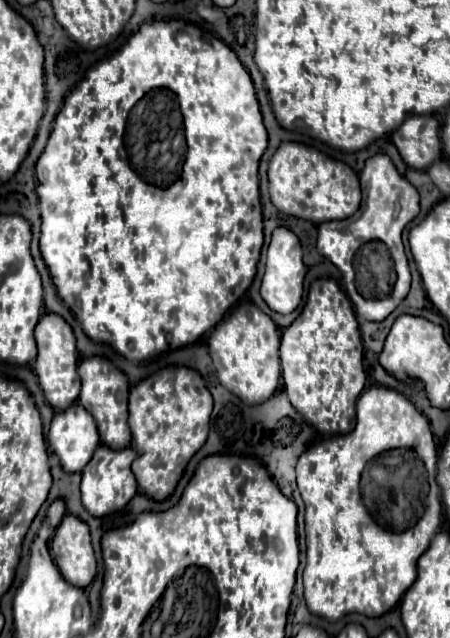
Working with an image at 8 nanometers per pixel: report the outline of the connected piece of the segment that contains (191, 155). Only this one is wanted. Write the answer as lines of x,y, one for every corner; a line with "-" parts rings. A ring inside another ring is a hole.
156,19
150,23
142,23
140,29
124,43
124,47
116,55
94,65
86,73
86,77
70,91
70,95
66,95
64,105
54,119
48,143
36,163
36,193
42,213
40,251
58,289
58,295
76,313
84,333
90,339
110,343
118,353
122,353
130,361
140,363
156,353
166,351
168,347
194,343
198,337
210,331
222,319
222,315
244,295
256,275
256,263
260,259
260,249
264,241
262,207
258,193
258,161
266,151
266,143
268,137
262,125
260,105
250,73
224,41
218,41
214,35
204,33
194,23
182,19

